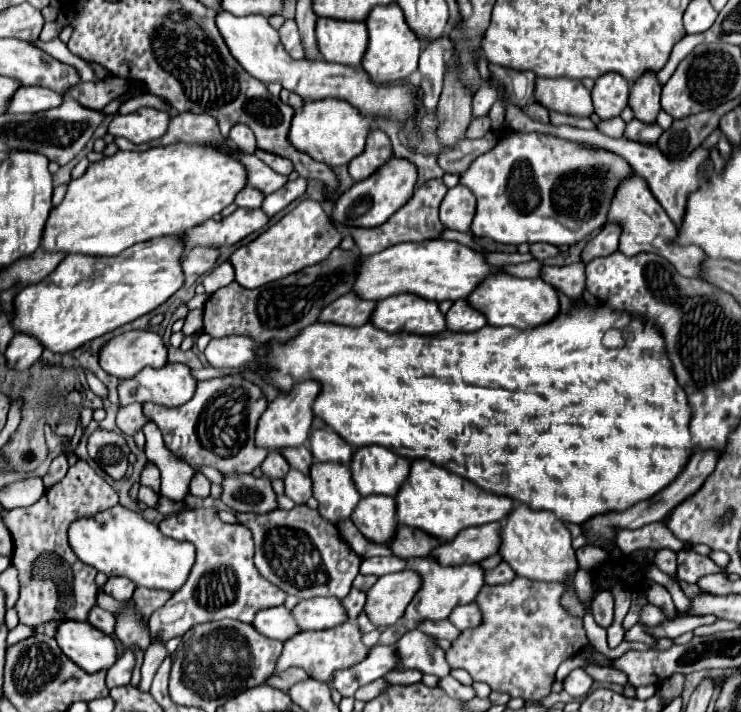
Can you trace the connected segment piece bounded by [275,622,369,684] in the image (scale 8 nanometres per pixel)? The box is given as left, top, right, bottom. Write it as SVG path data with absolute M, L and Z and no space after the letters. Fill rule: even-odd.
M345 622L341 626L335 626L331 630L321 630L321 632L299 632L297 636L293 636L291 640L285 642L283 654L279 656L275 670L283 672L291 666L299 666L307 672L309 678L319 680L323 684L329 684L337 670L351 668L367 658L369 648L363 644L361 636L363 634L361 634L357 622Z

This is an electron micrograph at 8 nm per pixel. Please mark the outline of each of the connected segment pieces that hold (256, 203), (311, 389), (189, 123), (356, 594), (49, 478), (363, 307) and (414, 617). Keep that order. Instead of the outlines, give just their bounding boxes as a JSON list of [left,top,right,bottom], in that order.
[[235,186,265,210],[255,380,321,452],[115,112,227,150],[341,588,367,620],[43,454,67,488],[317,292,375,328],[403,556,485,630]]

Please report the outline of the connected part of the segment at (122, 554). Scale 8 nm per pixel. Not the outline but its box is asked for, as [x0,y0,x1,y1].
[69,504,195,592]

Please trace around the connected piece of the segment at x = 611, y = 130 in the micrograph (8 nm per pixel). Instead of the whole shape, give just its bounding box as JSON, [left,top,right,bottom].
[597,118,625,138]

